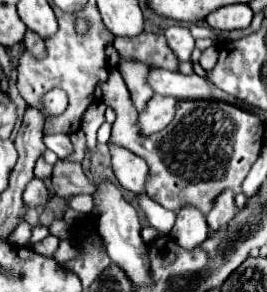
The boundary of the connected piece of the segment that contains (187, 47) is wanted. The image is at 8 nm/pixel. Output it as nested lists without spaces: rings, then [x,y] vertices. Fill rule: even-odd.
[[[173,25],[165,31],[167,43],[173,49],[173,53],[179,57],[179,61],[189,61],[191,51],[195,47],[195,39],[191,37],[189,29],[183,25]]]

